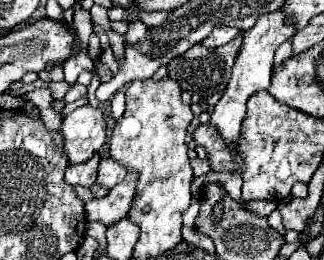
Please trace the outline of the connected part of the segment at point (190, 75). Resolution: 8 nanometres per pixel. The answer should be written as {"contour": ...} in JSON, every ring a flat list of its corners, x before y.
{"contour":[[242,31,238,33,238,37,232,39,232,43,216,47,216,49,208,49,204,45,194,45,190,47,184,55,174,57,168,63,168,75,172,79,176,79,180,83,182,89,190,91,190,93,200,93,200,95,212,95,212,93,224,93,230,73,232,73,232,65,234,65,234,55,238,55,238,49,242,45]]}

